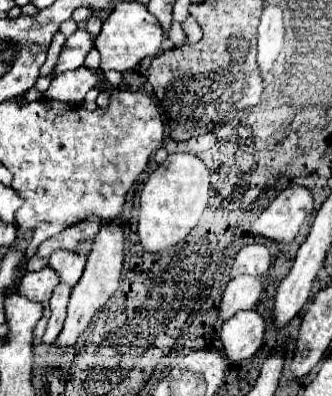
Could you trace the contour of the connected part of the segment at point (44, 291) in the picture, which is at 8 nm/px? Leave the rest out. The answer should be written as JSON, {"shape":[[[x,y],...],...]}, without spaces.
{"shape":[[[44,267],[42,271],[36,273],[26,273],[18,285],[18,295],[28,297],[30,301],[38,301],[38,303],[48,303],[54,287],[58,285],[58,277],[50,267]]]}

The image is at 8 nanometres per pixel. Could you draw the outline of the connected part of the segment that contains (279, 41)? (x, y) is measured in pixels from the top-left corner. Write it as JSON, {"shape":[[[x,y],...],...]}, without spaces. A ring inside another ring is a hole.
{"shape":[[[268,5],[258,25],[258,63],[266,73],[274,59],[282,53],[286,41],[286,19],[280,5]]]}

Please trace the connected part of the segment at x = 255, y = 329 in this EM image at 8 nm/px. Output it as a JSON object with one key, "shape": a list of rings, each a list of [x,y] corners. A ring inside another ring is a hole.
{"shape":[[[240,311],[228,319],[220,329],[224,353],[238,365],[242,359],[252,357],[264,343],[266,319],[258,311]]]}

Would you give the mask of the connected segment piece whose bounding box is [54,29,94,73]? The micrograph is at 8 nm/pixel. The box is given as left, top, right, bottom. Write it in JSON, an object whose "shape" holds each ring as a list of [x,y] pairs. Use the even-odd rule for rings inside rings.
{"shape":[[[78,29],[74,35],[68,37],[66,45],[62,47],[62,53],[60,53],[60,59],[56,63],[56,71],[58,73],[64,73],[68,69],[78,69],[84,65],[84,59],[88,55],[88,51],[94,47],[94,37],[84,31],[84,29]]]}

